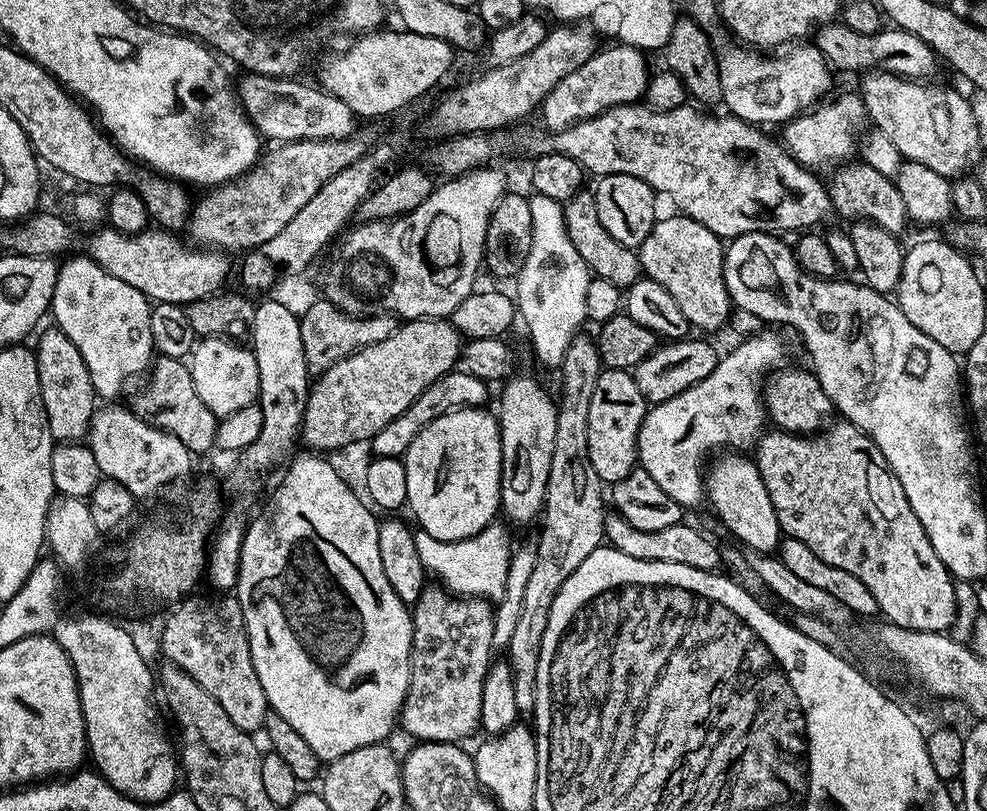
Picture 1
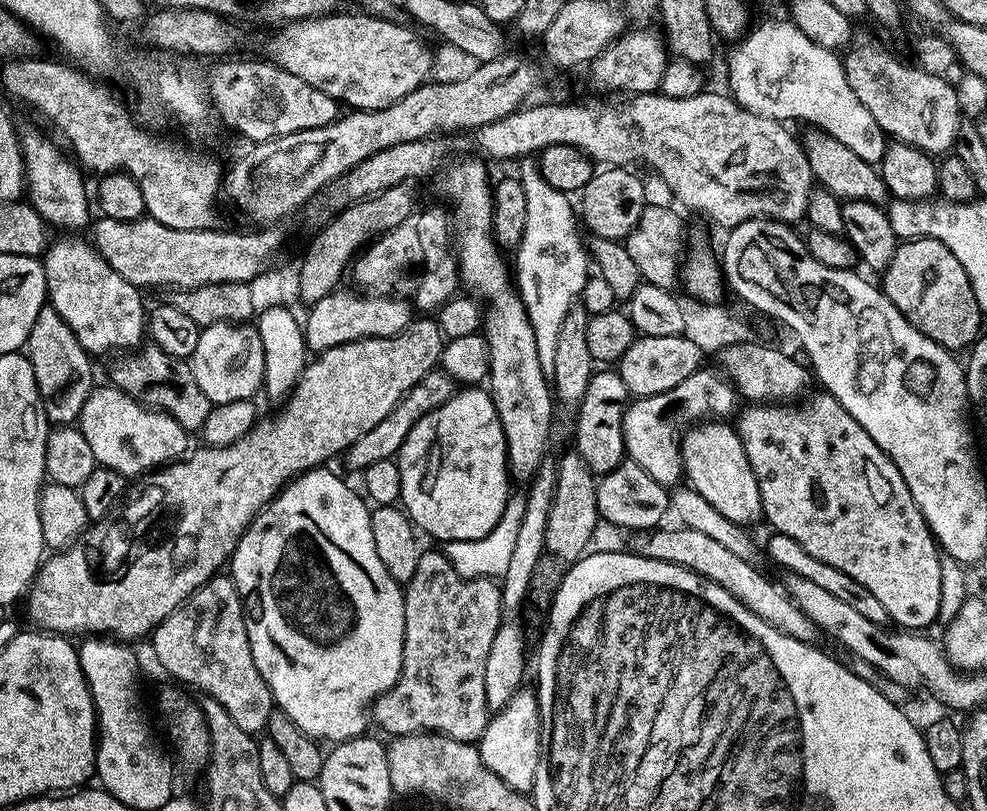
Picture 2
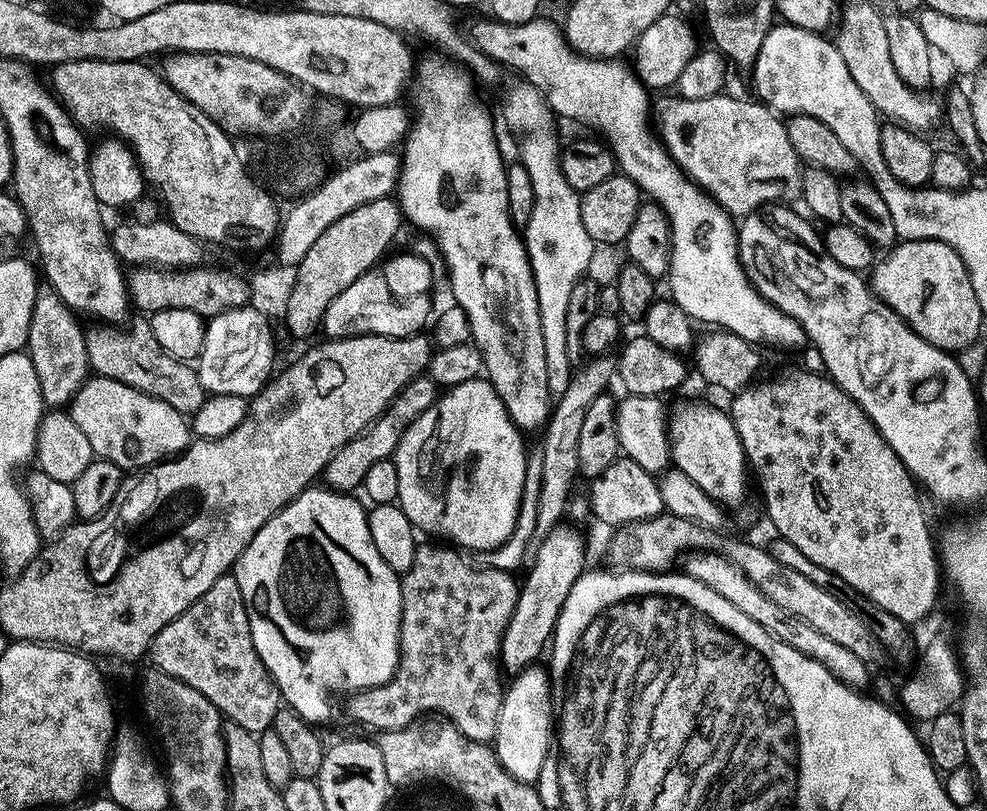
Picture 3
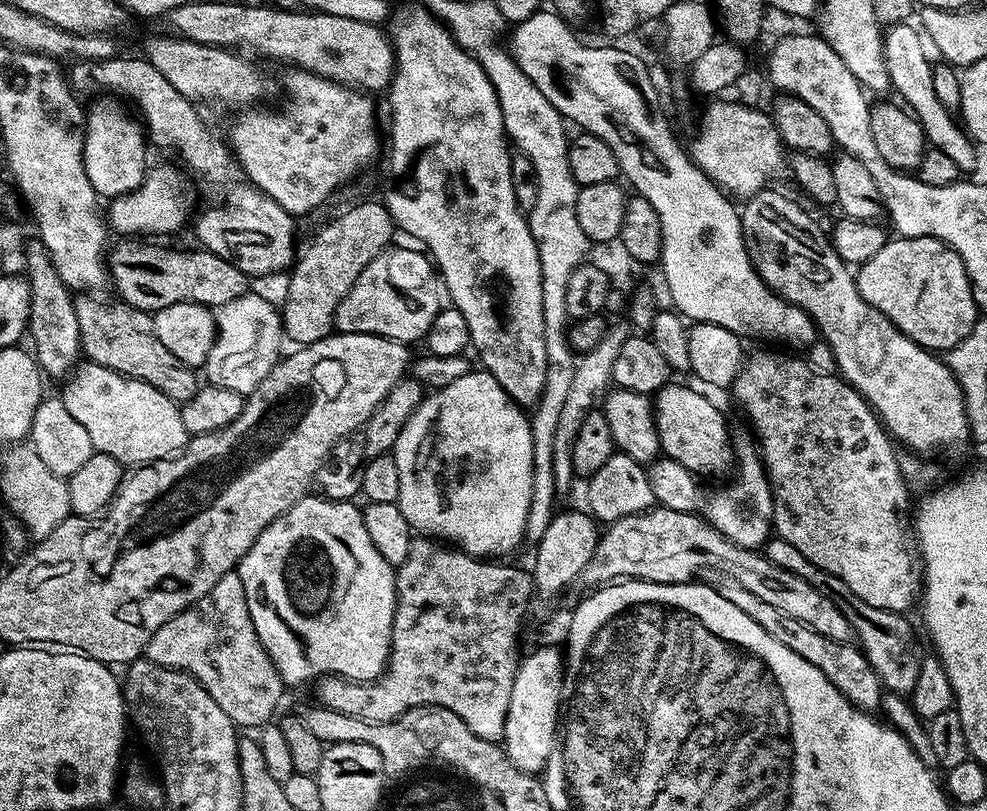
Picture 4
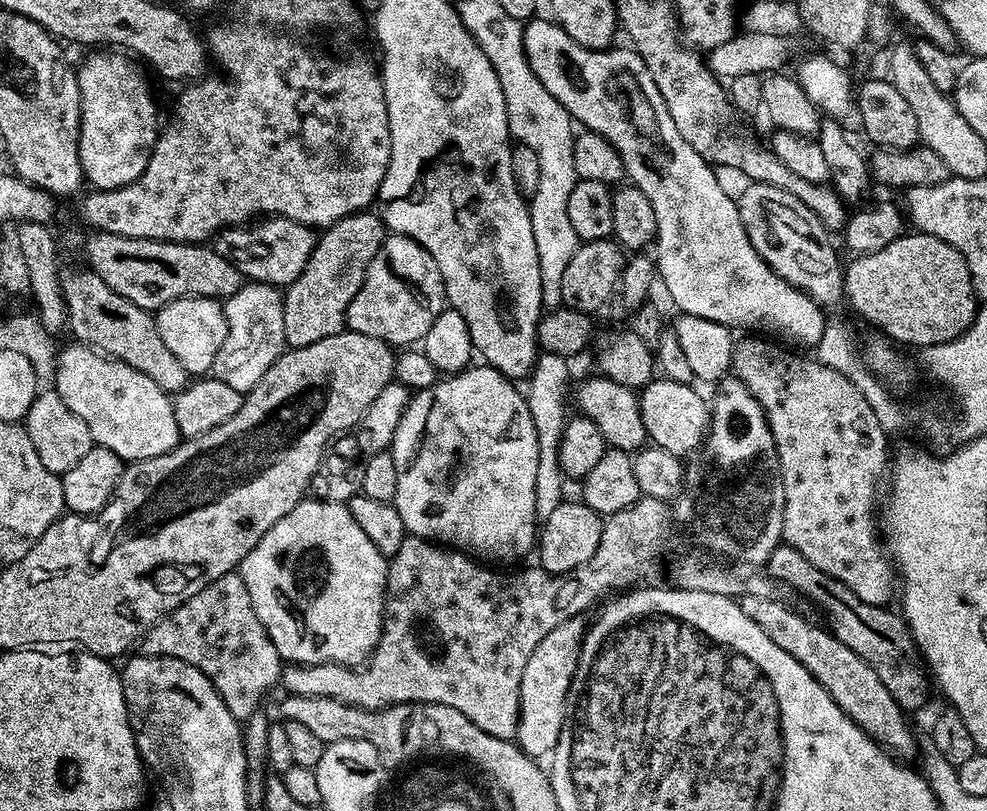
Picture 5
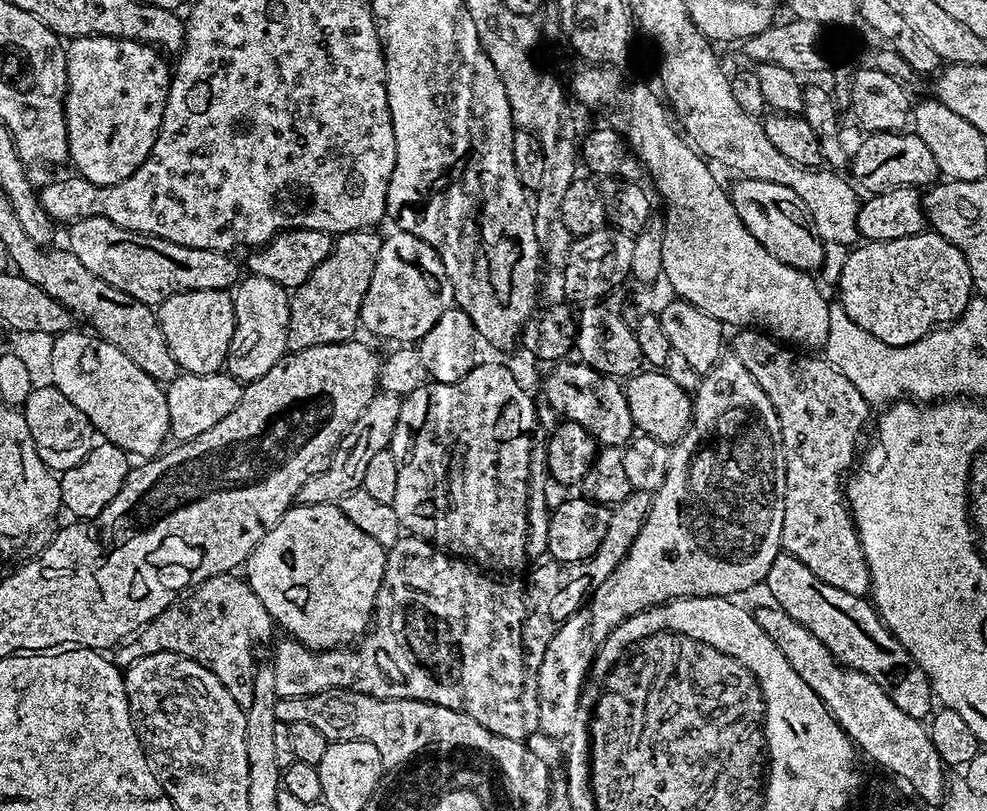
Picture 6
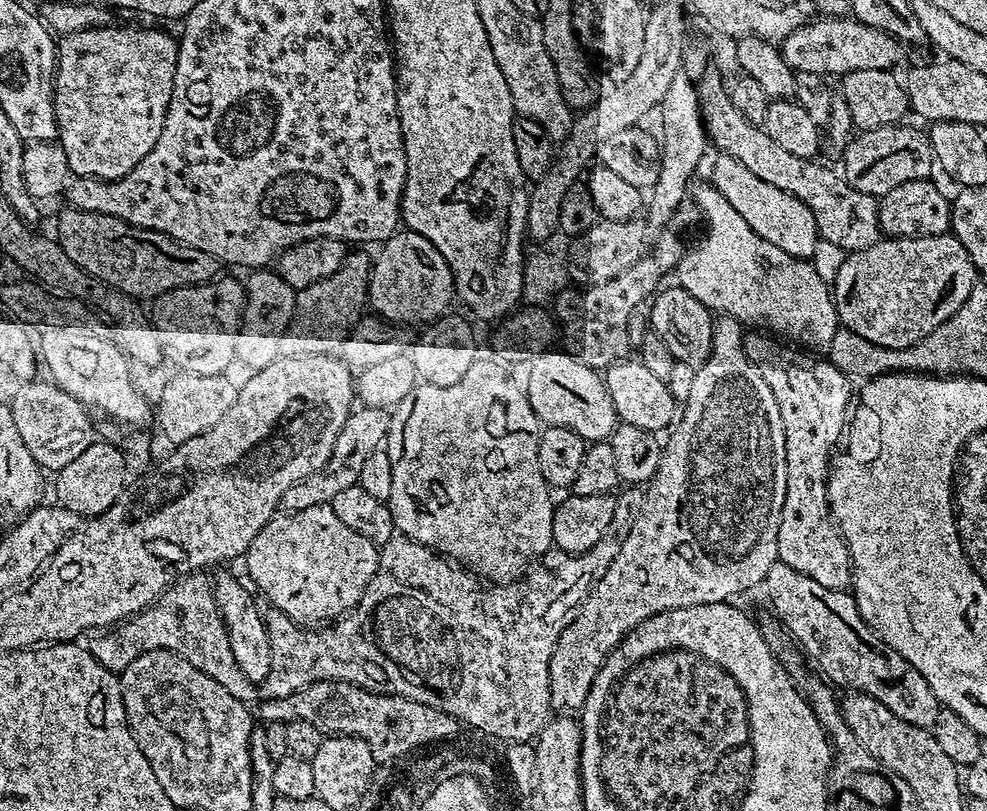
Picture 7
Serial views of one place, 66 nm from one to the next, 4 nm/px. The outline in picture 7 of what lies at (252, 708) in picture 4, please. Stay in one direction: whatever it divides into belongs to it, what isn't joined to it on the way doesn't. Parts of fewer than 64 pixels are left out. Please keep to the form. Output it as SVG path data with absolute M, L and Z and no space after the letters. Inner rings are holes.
M197 570L181 575L177 579L180 580L177 584L169 583L162 595L150 607L143 608L135 616L115 625L111 630L97 635L100 637L90 644L92 655L102 662L102 666L119 674L126 670L126 666L130 666L130 662L134 662L134 658L147 652L167 648L169 652L177 652L183 660L188 660L190 666L202 670L202 674L214 678L214 682L218 682L218 686L222 686L227 692L234 694L234 698L245 702L252 702L252 699L255 701L258 696L257 685L251 684L246 678L246 674L242 674L238 662L234 662L234 654L230 650L228 628L224 625L224 619L220 617L220 611L212 593L212 581L207 575L205 577L204 575L203 571Z

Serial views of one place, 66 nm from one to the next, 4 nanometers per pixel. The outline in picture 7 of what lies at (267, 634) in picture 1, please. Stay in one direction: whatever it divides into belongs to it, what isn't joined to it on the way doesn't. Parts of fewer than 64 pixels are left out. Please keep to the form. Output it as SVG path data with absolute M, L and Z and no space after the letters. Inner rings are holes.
M323 504L322 506L310 506L310 510L277 515L254 538L254 542L248 547L246 561L248 560L248 572L252 575L253 582L260 587L261 593L259 592L259 595L261 597L264 595L271 607L282 610L282 614L286 614L291 620L295 620L301 626L316 626L321 622L335 621L343 616L345 612L351 612L356 607L357 602L362 598L362 594L370 582L370 578L376 572L377 555L377 545L371 544L366 538L362 538L362 534L354 534L354 530L350 530L350 526L344 525L343 522L338 522L338 514L334 514L334 510L329 505Z

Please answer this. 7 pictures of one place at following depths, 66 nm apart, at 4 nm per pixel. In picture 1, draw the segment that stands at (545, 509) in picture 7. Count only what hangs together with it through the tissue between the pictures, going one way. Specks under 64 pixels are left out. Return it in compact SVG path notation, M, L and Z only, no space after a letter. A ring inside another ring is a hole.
M483 407L459 408L457 412L447 412L442 414L442 418L434 418L434 422L430 422L430 426L426 426L426 430L422 430L422 434L418 434L418 438L414 438L414 442L410 442L410 446L404 452L402 461L405 466L406 494L408 495L406 508L412 511L413 518L420 523L418 525L419 531L430 534L430 538L438 538L442 542L454 542L455 540L465 540L471 536L476 536L484 527L493 523L501 511L500 475L502 474L502 442L500 441L500 422L493 413L491 416L490 413L484 411L488 410L485 410Z

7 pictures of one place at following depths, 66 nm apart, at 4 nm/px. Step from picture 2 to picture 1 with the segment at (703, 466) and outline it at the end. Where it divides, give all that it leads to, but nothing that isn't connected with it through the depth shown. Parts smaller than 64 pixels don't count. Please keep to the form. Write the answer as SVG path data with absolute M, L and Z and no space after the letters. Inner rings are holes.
M720 454L715 459L706 468L707 503L712 503L725 530L734 539L741 540L736 542L745 549L761 554L775 553L782 539L780 523L776 517L774 502L770 502L770 494L766 494L766 482L762 482L762 474L756 469L755 459L742 454Z

